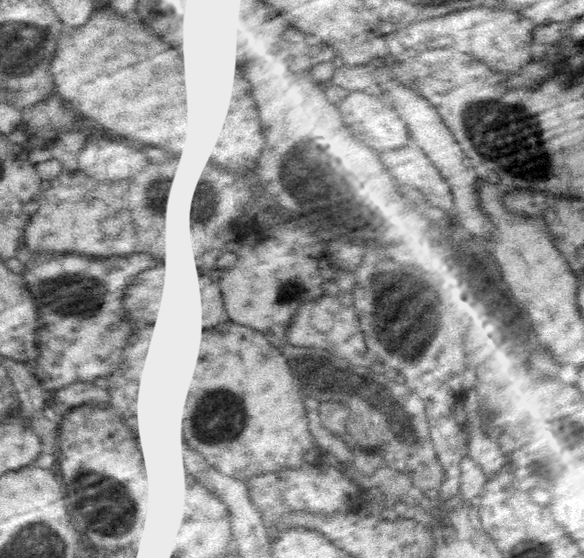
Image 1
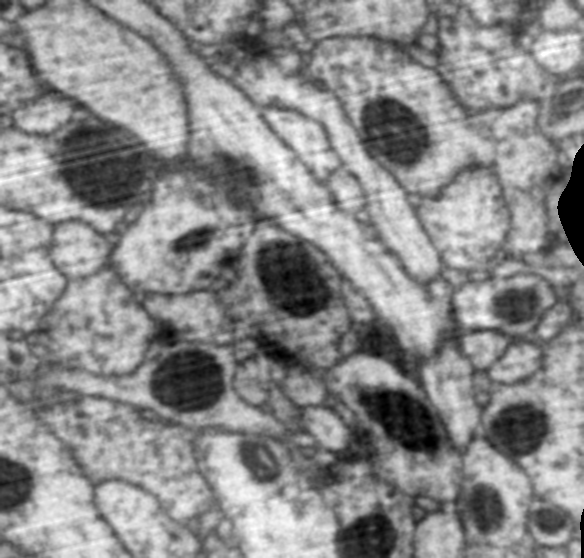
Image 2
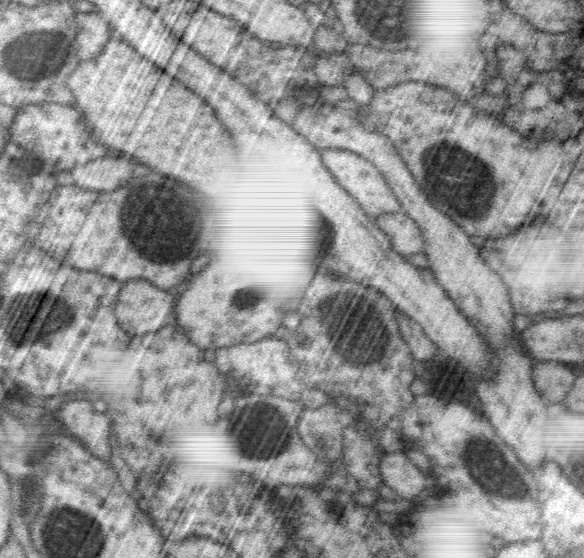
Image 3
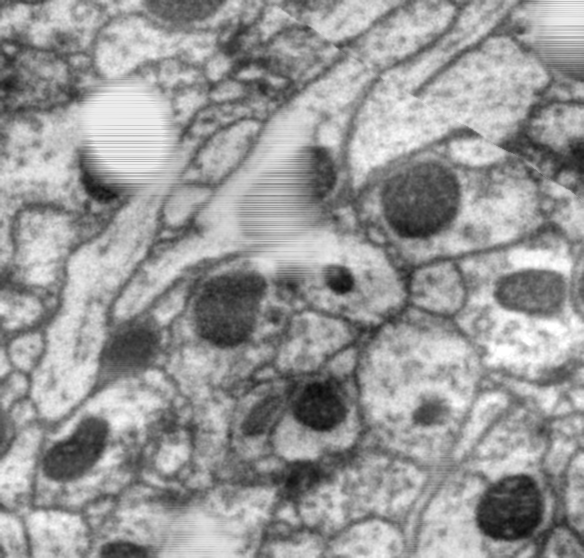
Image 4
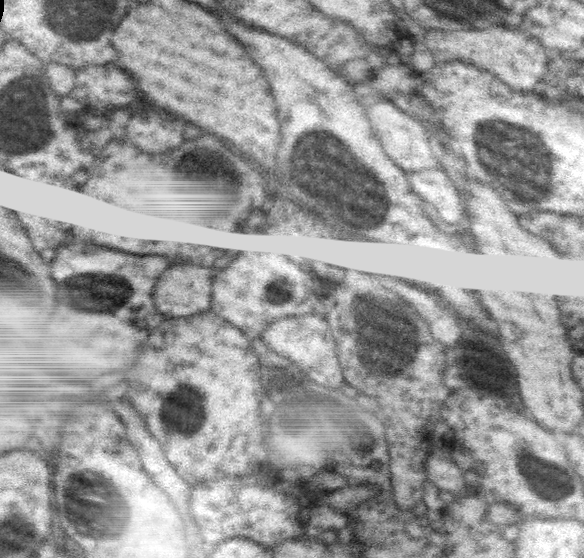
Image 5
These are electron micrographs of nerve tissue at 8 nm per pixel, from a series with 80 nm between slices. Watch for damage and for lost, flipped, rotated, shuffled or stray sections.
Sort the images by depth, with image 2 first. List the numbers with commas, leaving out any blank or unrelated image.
2, 3, 4, 5, 1

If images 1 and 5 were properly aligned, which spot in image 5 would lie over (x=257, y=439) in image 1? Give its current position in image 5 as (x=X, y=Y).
(x=213, y=444)

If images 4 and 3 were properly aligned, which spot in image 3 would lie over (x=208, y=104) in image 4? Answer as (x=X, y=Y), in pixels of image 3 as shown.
(x=373, y=129)

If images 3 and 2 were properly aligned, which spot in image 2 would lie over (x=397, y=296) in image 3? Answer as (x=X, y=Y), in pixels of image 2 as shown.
(x=332, y=251)

